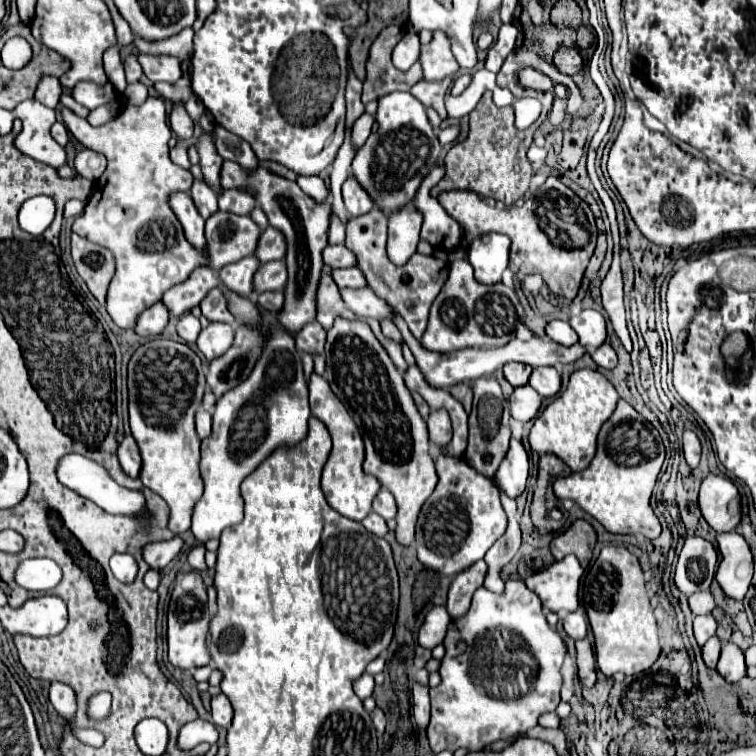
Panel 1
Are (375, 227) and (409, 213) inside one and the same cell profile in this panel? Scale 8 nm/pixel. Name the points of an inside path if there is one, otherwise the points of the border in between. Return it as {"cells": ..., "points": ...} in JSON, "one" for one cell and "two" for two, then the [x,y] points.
{"cells":"two","points":[[388,215],[386,248],[390,262],[393,262],[395,265],[398,266],[403,266],[417,252]]}

